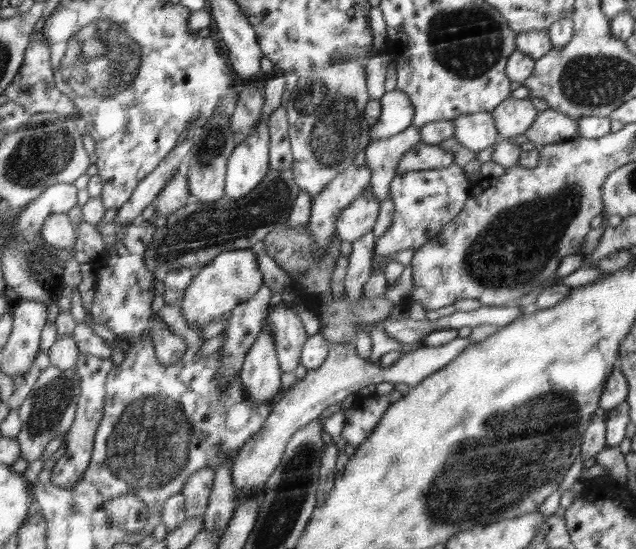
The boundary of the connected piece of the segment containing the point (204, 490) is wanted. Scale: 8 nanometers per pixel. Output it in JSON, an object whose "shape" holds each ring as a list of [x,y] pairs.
{"shape":[[[212,468],[199,469],[188,476],[181,491],[185,497],[184,509],[187,519],[204,518],[214,478],[215,470]]]}

